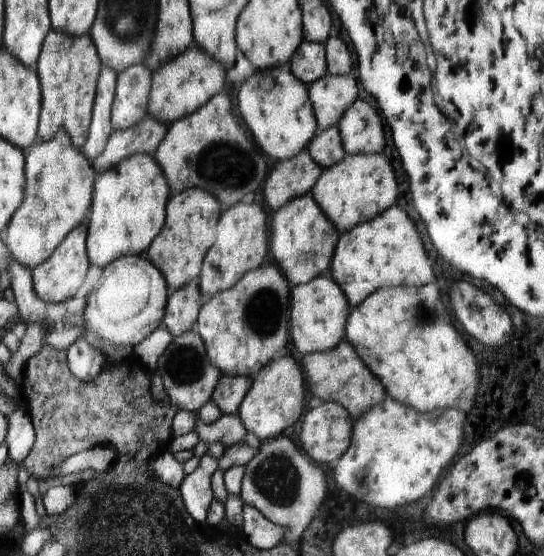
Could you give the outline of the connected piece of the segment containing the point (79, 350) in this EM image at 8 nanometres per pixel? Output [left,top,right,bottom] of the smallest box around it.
[67,337,105,382]

